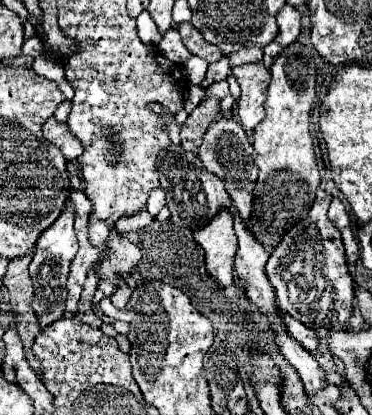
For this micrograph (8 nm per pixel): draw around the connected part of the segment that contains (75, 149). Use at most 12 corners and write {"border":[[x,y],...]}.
{"border":[[50,117],[42,125],[44,137],[56,145],[66,159],[82,153],[80,141],[66,123]]}

